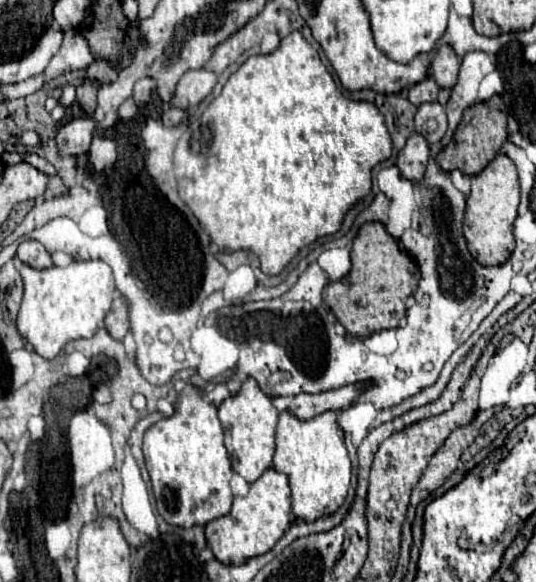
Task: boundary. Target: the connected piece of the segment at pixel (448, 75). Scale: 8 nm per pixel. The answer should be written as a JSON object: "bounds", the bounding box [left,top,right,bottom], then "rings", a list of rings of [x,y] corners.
{"bounds":[431,46,459,90],"rings":[[[451,46],[439,48],[437,56],[431,62],[431,78],[437,82],[439,88],[451,90],[455,86],[455,78],[459,74],[459,58],[451,50]]]}

